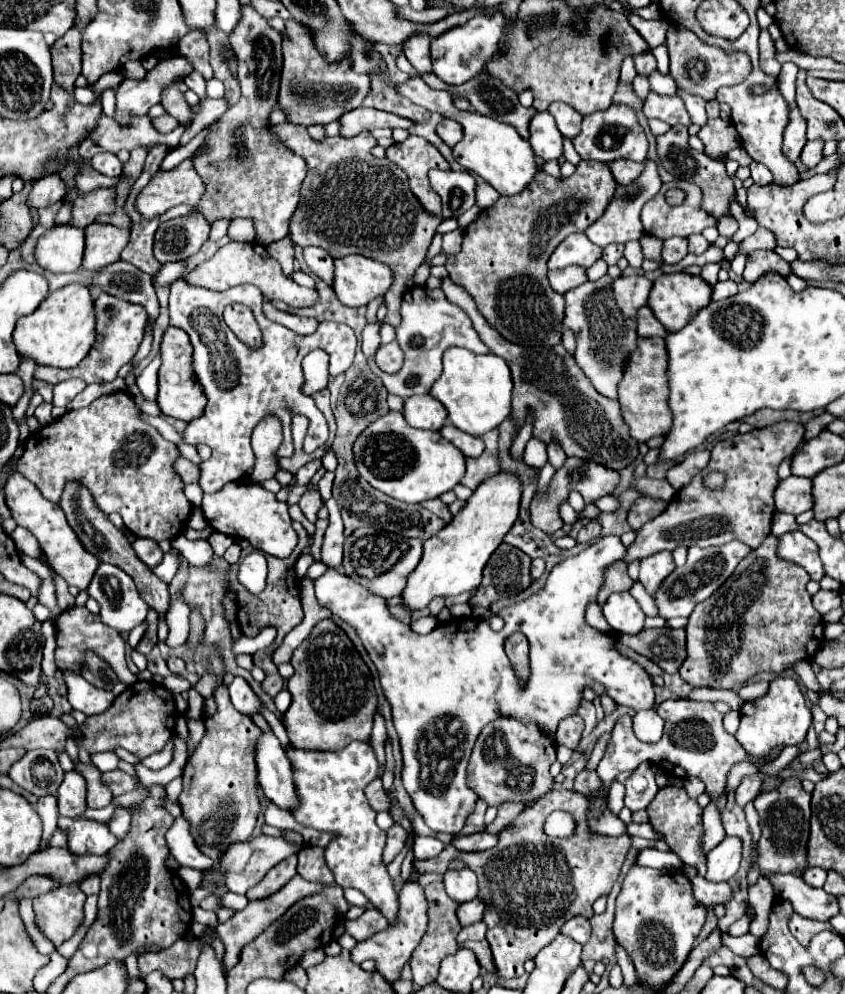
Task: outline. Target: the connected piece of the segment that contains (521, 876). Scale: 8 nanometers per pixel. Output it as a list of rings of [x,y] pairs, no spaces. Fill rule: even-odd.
[[[552,790],[552,794],[546,794],[532,806],[524,808],[518,818],[498,834],[498,844],[492,850],[460,852],[448,844],[436,858],[412,862],[422,874],[444,874],[444,862],[462,860],[478,876],[478,898],[486,904],[482,922],[488,926],[486,940],[490,942],[498,976],[522,976],[524,962],[534,958],[548,942],[552,942],[568,918],[590,918],[594,914],[594,900],[608,894],[620,876],[632,842],[630,836],[604,838],[592,834],[592,830],[586,826],[586,810],[588,798],[584,798],[584,794],[576,790]],[[564,808],[576,818],[576,832],[566,840],[546,840],[542,830],[546,816]],[[564,860],[570,874],[564,874]]]

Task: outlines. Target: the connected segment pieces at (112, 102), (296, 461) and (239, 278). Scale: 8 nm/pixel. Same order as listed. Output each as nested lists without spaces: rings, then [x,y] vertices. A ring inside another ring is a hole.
[[[113,89],[103,91],[101,95],[101,103],[103,112],[109,117],[113,117],[116,109],[115,91]]]
[[[296,446],[294,454],[292,454],[290,458],[280,458],[280,468],[282,468],[282,470],[288,470],[290,474],[296,474],[304,464],[308,464],[308,462],[314,460],[314,458],[320,458],[322,454],[324,454],[324,448],[318,448],[318,450],[312,452],[312,454],[306,454],[304,450],[300,450],[300,448]]]
[[[228,242],[210,260],[200,264],[186,280],[192,284],[200,284],[204,288],[210,288],[210,290],[228,290],[228,288],[240,286],[240,284],[254,284],[262,290],[264,300],[268,300],[268,302],[282,300],[290,306],[310,306],[316,300],[314,288],[302,288],[292,278],[284,276],[280,264],[274,258],[270,258],[270,254],[266,252],[264,246],[260,246],[256,242],[248,242],[248,244]]]

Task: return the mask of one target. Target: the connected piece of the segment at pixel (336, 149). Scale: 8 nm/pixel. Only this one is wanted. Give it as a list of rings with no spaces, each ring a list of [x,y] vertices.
[[[292,122],[272,126],[272,132],[308,164],[302,202],[292,216],[292,240],[302,248],[324,248],[332,258],[362,254],[390,266],[394,278],[385,294],[387,314],[378,323],[396,328],[400,324],[400,300],[406,292],[406,278],[424,262],[440,220],[428,218],[428,214],[420,210],[420,204],[408,190],[408,178],[398,166],[370,156],[370,150],[376,146],[370,132],[362,132],[356,138],[336,136],[314,140],[304,126]]]

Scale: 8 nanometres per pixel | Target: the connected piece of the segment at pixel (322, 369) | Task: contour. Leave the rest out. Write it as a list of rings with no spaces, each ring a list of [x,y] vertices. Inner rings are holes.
[[[314,350],[304,356],[302,360],[302,372],[304,372],[304,384],[302,392],[306,396],[316,394],[318,390],[324,390],[329,379],[329,356],[324,350]]]

